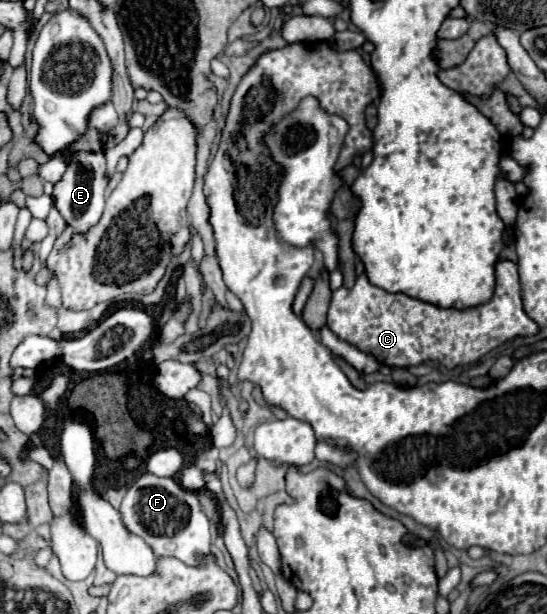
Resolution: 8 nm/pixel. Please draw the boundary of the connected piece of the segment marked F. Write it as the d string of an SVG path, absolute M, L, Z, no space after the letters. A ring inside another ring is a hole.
M142 474L128 488L128 494L126 494L124 502L122 502L120 514L122 514L122 520L124 520L126 528L132 534L144 538L150 544L150 548L154 550L156 556L172 556L172 558L178 558L184 564L202 564L204 562L204 556L210 556L212 554L210 522L208 522L208 518L204 514L204 508L200 506L200 502L194 496L194 492L184 490L174 478L158 478L158 476L152 476L152 474Z

